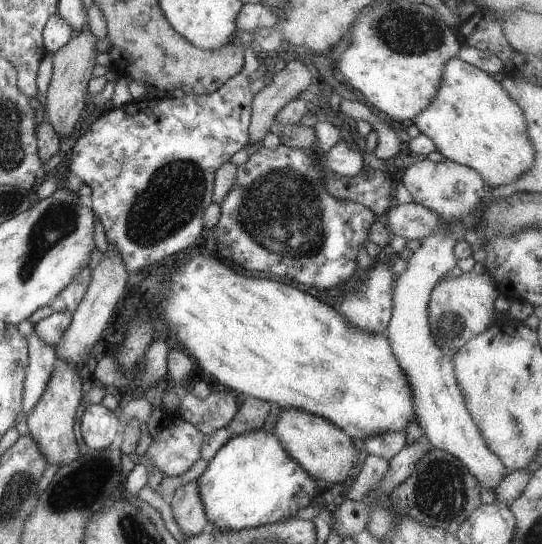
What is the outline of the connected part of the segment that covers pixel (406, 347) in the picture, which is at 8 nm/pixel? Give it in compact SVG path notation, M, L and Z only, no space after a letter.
M446 233L430 234L428 238L420 240L420 246L406 260L402 274L394 278L391 316L384 336L410 390L414 422L433 449L449 453L460 460L470 475L477 479L480 487L494 489L507 474L507 470L487 448L484 438L474 425L466 409L459 382L456 381L453 362L432 339L427 318L427 303L432 288L457 264L452 252L456 242Z

